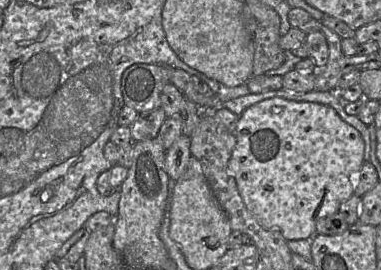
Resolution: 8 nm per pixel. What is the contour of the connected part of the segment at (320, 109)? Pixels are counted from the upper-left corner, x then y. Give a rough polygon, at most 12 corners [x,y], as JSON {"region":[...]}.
{"region":[[331,107],[247,108],[229,169],[287,240],[354,194],[360,132]]}

